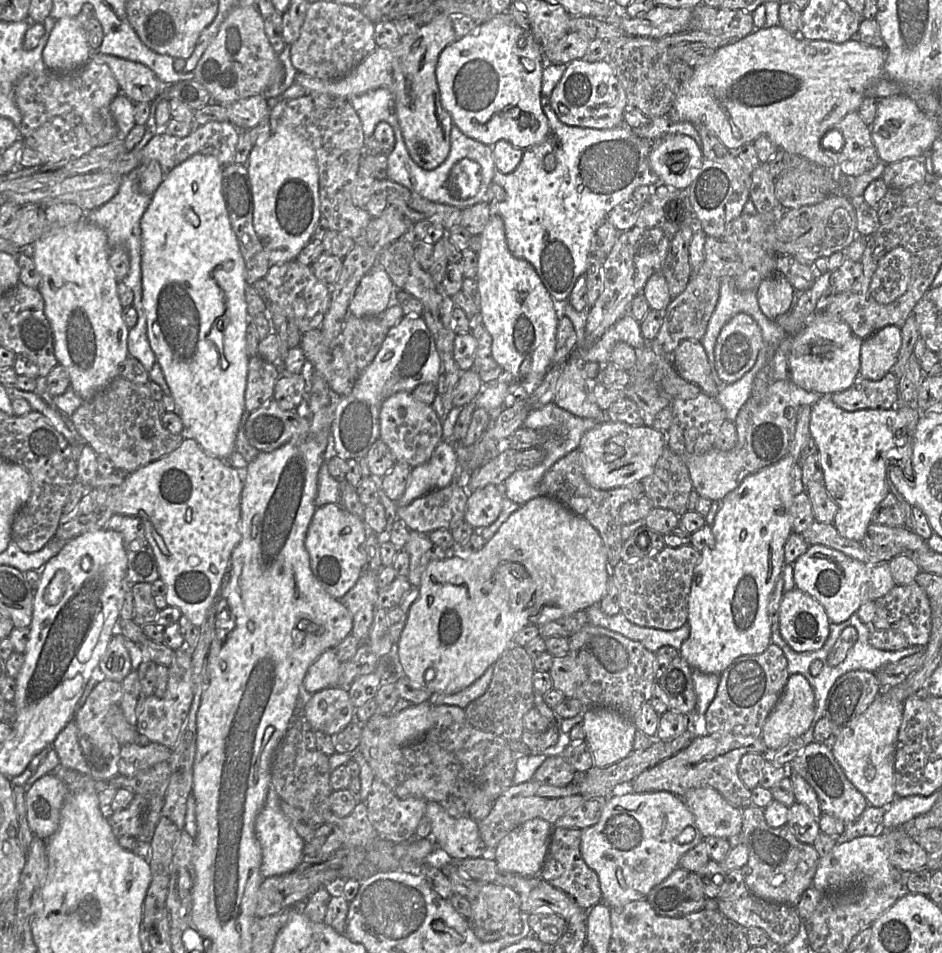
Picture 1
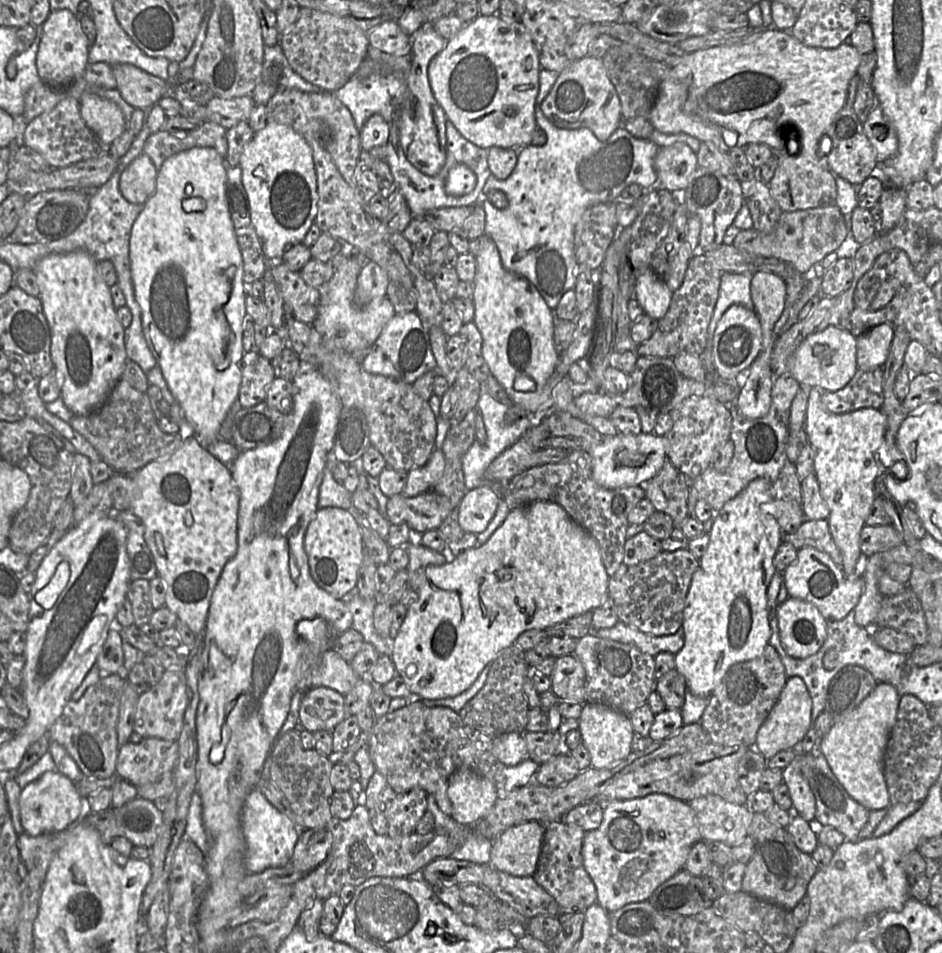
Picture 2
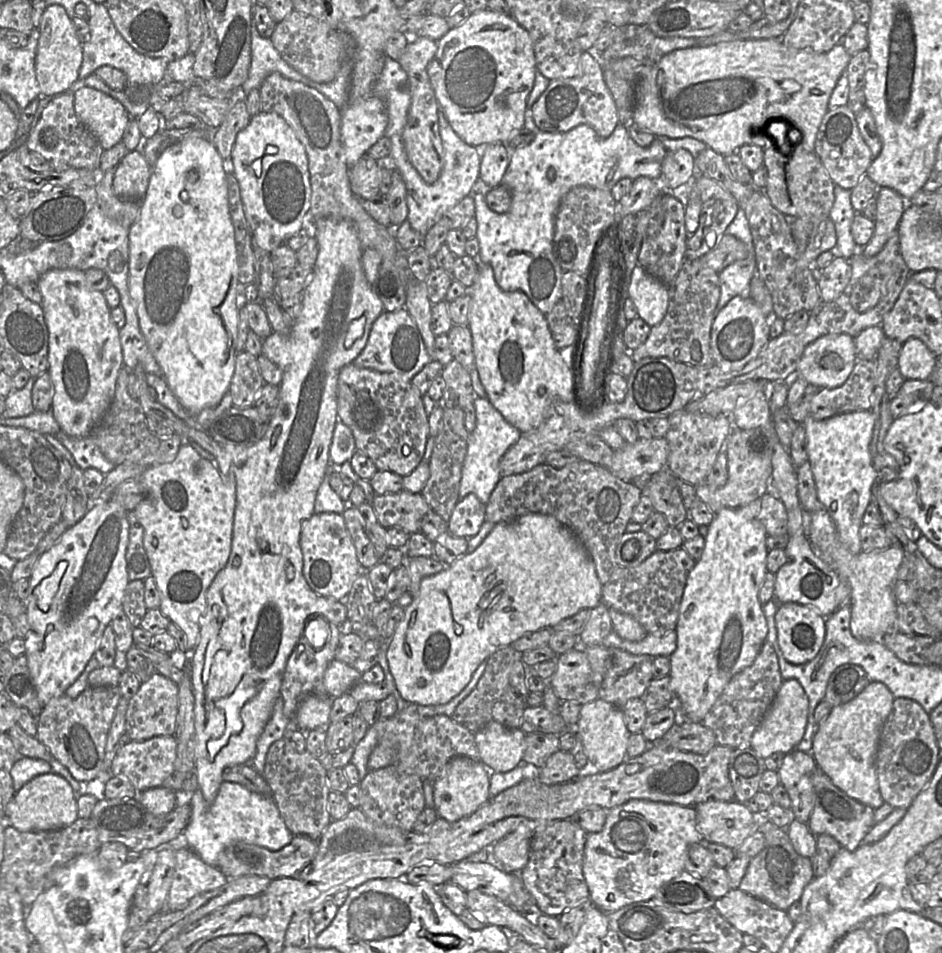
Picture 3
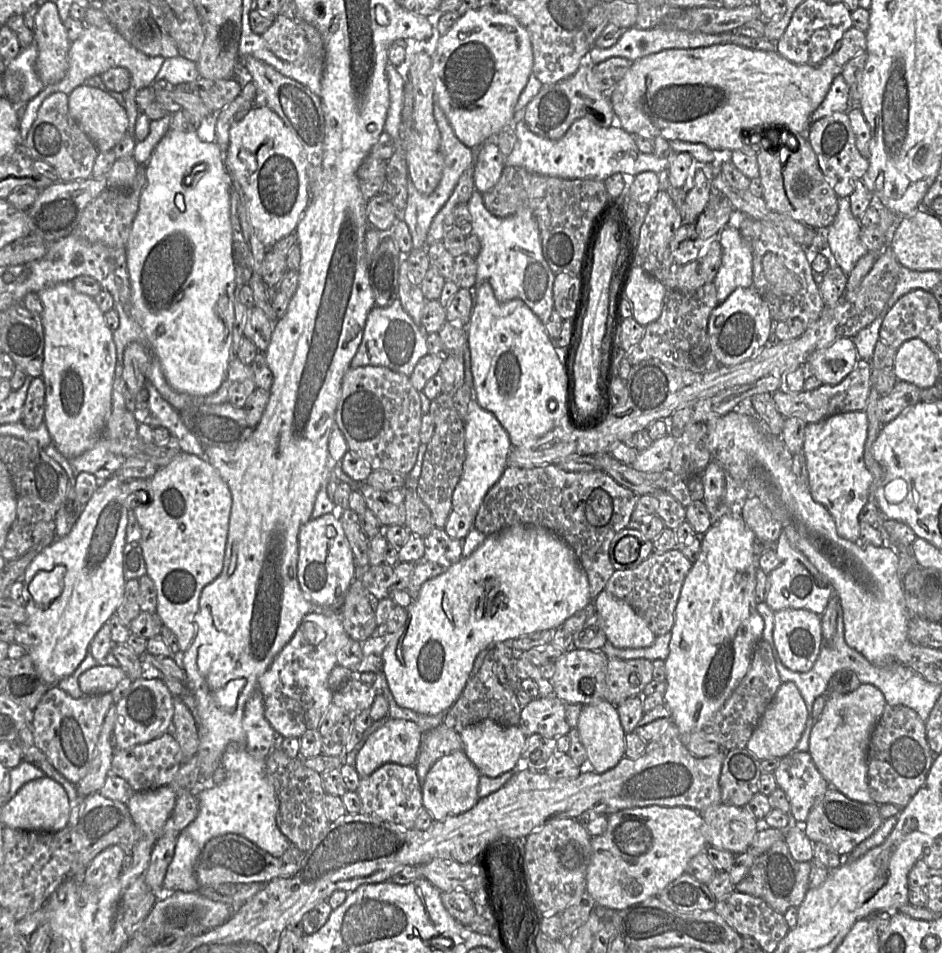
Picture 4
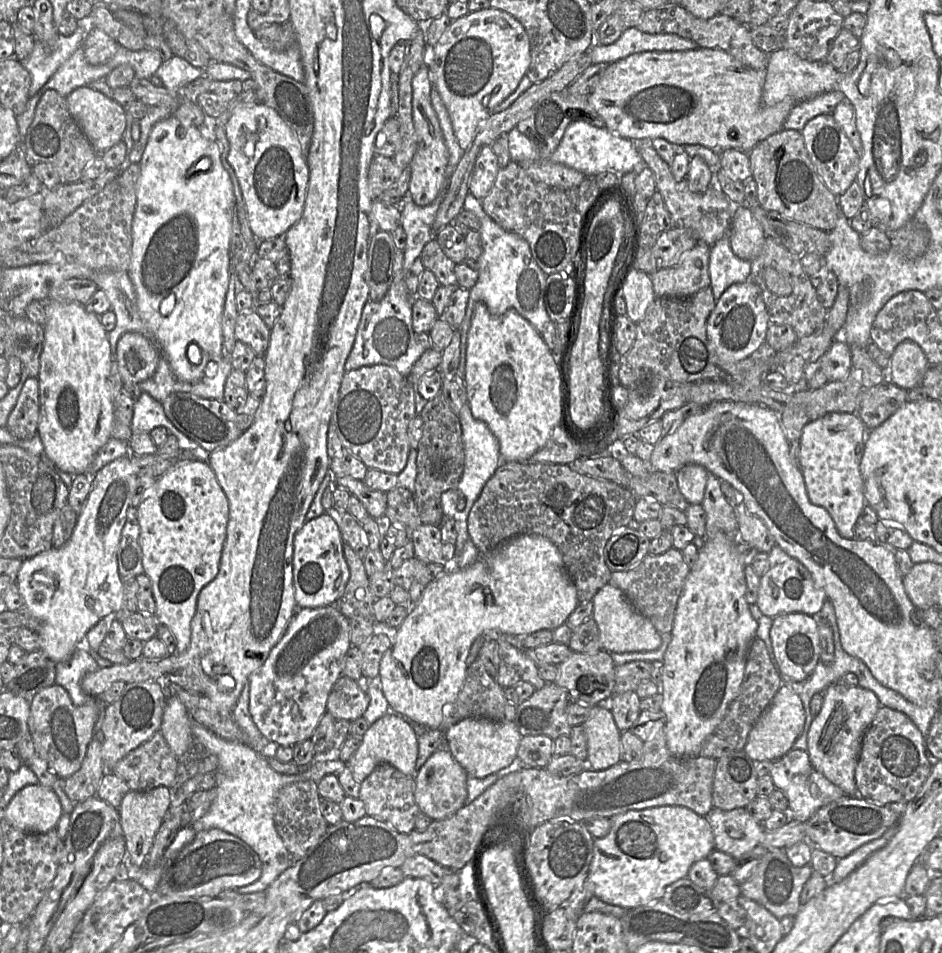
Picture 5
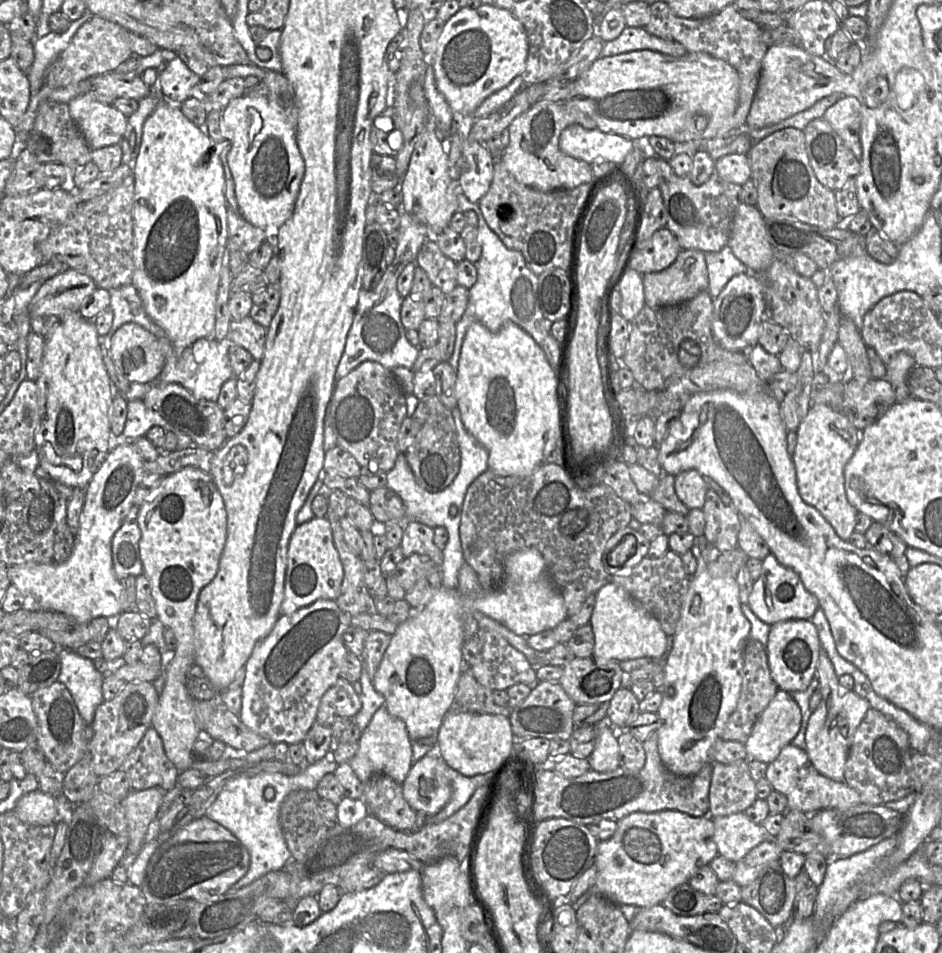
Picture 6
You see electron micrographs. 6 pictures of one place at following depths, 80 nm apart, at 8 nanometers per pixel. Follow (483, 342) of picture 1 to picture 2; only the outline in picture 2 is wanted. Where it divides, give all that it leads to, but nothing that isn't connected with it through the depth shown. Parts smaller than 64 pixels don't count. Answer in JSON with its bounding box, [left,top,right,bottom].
[459,320,491,382]

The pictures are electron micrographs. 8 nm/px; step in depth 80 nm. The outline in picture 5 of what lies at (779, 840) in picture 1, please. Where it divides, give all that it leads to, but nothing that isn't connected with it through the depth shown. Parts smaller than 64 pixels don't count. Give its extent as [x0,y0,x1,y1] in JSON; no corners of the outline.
[740,849,812,920]

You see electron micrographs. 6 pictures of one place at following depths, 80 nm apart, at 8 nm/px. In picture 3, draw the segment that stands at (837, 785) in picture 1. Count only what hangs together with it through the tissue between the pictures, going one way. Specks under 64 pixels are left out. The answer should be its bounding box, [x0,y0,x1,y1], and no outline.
[808,766,874,851]

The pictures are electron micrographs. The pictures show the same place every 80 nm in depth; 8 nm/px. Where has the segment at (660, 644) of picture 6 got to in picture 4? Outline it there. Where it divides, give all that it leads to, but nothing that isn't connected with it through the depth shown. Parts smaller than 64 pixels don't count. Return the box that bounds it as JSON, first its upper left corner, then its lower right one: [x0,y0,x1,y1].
[595,589,655,648]

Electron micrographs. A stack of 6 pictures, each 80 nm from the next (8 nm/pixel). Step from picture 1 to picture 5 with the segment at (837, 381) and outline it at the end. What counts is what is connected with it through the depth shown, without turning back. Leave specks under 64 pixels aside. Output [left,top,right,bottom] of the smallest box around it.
[815,337,852,382]

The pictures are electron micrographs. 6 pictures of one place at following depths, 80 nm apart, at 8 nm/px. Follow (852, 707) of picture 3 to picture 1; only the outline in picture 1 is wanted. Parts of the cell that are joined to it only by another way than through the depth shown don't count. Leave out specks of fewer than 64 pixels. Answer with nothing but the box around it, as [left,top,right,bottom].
[830,693,903,807]

